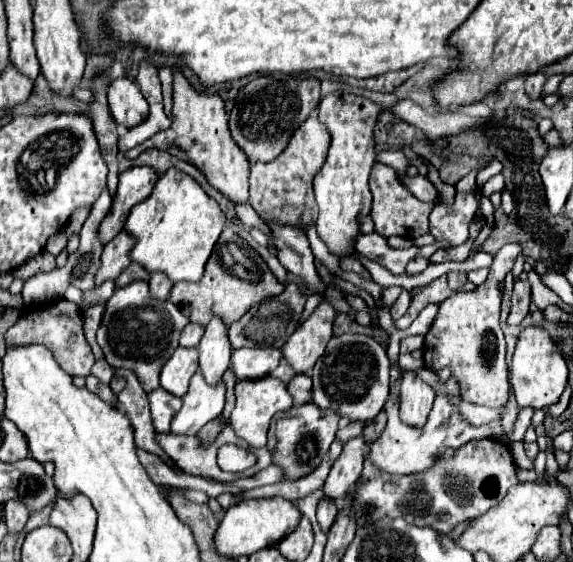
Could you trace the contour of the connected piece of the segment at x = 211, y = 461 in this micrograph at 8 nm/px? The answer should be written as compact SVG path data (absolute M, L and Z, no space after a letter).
M226 426L224 430L222 430L222 434L218 436L218 440L212 444L212 446L202 446L200 442L198 442L198 438L194 438L194 436L176 436L176 434L172 434L172 432L168 432L168 434L160 434L160 432L156 432L156 444L178 464L178 466L182 466L188 474L192 474L192 476L210 476L210 478L214 478L214 480L220 480L220 482L230 482L230 480L236 480L236 478L242 478L242 476L254 476L256 472L260 472L260 470L264 470L266 466L270 466L270 452L266 452L266 448L258 448L254 454L256 454L256 458L258 458L258 462L252 466L252 468L248 468L248 470L244 470L244 472L224 472L224 470L220 470L220 466L218 466L218 462L216 462L216 452L218 452L218 448L220 446L224 446L224 444L236 444L236 446L240 446L240 448L250 448L242 438L238 438L236 434L234 434L234 430L230 428L230 426Z

